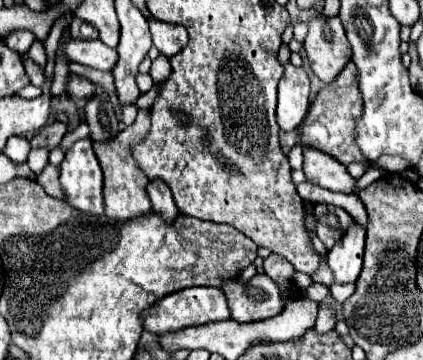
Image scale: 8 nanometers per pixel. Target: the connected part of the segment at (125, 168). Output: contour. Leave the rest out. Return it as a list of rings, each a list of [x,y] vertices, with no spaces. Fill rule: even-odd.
[[[140,109],[134,125],[118,133],[118,137],[110,141],[110,145],[98,145],[98,141],[92,141],[100,167],[104,171],[104,213],[110,219],[132,219],[150,211],[150,199],[144,189],[148,183],[148,177],[142,173],[142,169],[138,169],[130,153],[136,141],[142,141],[142,137],[146,137],[146,131],[150,131],[150,109]]]

